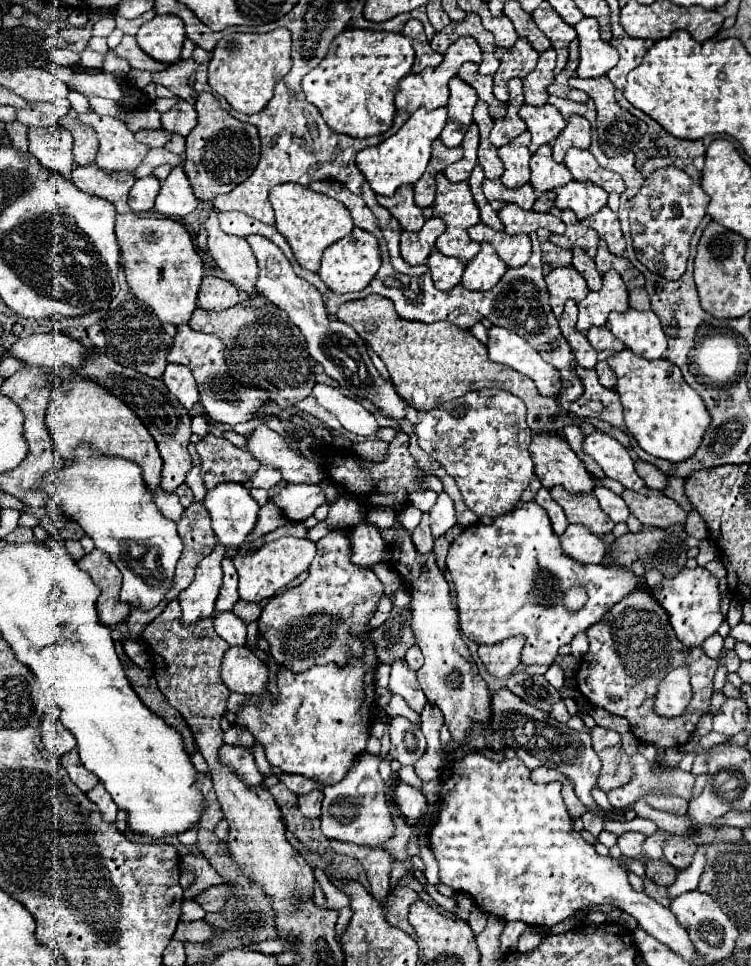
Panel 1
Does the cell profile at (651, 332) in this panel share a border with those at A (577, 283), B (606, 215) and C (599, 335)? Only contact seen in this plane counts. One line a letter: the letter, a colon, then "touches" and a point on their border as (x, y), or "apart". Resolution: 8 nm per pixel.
A: apart
B: apart
C: touches (616, 336)

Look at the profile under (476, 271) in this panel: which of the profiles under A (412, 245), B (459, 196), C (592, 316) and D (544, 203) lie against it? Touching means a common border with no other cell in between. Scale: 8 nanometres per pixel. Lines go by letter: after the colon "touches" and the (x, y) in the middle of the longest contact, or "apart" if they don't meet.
A: apart
B: touches (476, 255)
C: apart
D: apart

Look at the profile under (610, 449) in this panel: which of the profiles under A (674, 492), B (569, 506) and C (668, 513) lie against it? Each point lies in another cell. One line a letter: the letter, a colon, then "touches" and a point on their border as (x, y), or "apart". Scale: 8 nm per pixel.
A: apart
B: apart
C: touches (635, 490)

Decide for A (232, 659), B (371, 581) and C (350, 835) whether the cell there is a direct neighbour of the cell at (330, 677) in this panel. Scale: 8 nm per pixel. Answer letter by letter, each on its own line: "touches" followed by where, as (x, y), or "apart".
A: touches (256, 693)
B: touches (332, 661)
C: touches (339, 780)

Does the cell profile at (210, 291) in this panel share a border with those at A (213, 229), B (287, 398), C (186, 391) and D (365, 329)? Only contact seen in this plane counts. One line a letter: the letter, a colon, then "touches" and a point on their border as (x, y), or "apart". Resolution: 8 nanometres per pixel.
A: touches (235, 286)
B: touches (220, 310)
C: apart
D: apart

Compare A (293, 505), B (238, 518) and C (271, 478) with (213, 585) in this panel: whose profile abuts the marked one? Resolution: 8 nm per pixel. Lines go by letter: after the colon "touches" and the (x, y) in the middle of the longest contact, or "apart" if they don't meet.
A: apart
B: touches (221, 547)
C: apart

